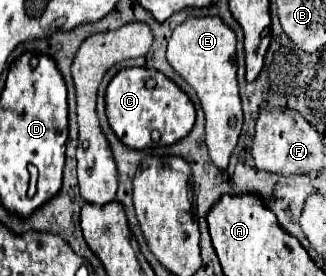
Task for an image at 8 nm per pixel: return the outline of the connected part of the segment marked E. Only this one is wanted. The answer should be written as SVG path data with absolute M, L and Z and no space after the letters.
M191 16L179 28L173 30L167 46L167 60L173 70L189 82L197 92L205 112L205 142L213 164L221 170L227 168L229 156L237 146L243 128L243 110L237 86L235 66L235 32L221 20L221 16Z

